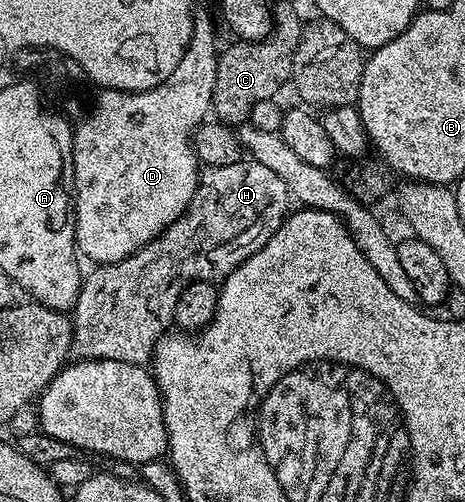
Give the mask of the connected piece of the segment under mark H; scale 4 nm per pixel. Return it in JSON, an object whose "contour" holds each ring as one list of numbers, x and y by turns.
{"contour":[[253,159,228,163,228,167,203,168,188,207,155,241,150,241,115,265,95,268,95,273,85,278,82,291,78,294,78,304,72,313,73,348,79,353,77,356,92,361,123,361,129,365,145,366,153,358,158,340,167,336,174,325,176,303,180,303,183,291,197,281,225,281,230,274,226,269,226,245,234,243,254,227,260,227,260,233,264,231,260,241,268,243,268,239,272,239,272,231,277,231,286,220,286,204,291,204,291,201,284,180]]}

